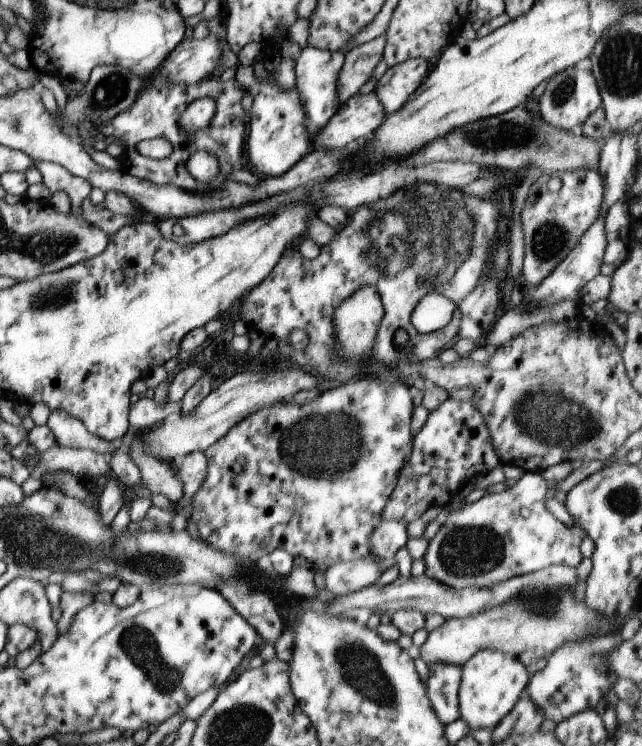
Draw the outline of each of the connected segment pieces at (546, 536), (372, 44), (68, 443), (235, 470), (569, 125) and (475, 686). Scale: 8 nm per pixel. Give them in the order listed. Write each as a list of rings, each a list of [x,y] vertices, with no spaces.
[[[526,473],[511,488],[502,492],[486,493],[479,500],[466,503],[461,493],[456,493],[448,505],[449,513],[436,536],[429,540],[423,556],[424,574],[456,590],[462,588],[488,588],[506,582],[511,578],[530,574],[550,565],[566,565],[575,569],[582,562],[580,545],[584,540],[584,530],[576,523],[567,526],[546,508],[546,490],[550,486],[541,473]]]
[[[379,36],[364,44],[354,45],[344,55],[344,66],[338,74],[338,100],[340,104],[356,95],[372,77],[374,68],[383,59],[385,36]]]
[[[62,409],[50,412],[47,425],[54,434],[56,444],[68,448],[90,449],[104,456],[107,463],[118,447],[119,441],[104,440],[92,434],[81,420]]]
[[[384,376],[383,379],[361,377],[358,380],[352,379],[338,388],[324,391],[316,400],[312,400],[304,406],[292,404],[291,401],[287,401],[290,404],[276,402],[276,404],[256,410],[254,414],[246,416],[246,420],[240,420],[224,438],[215,442],[204,452],[208,462],[208,476],[192,500],[192,504],[194,504],[192,518],[196,520],[200,538],[225,554],[240,556],[252,563],[257,563],[260,558],[264,558],[266,554],[270,554],[278,548],[284,549],[293,557],[304,556],[311,567],[320,566],[320,564],[329,567],[341,562],[354,562],[354,560],[368,558],[368,556],[374,558],[375,554],[372,554],[372,550],[370,550],[370,535],[372,530],[381,523],[384,506],[396,488],[401,468],[408,464],[408,458],[412,452],[414,436],[412,436],[410,420],[412,420],[414,410],[414,402],[412,402],[414,394],[415,391],[410,382],[401,381],[393,376]]]
[[[568,67],[555,74],[548,80],[546,89],[539,98],[539,114],[542,120],[564,132],[572,132],[576,126],[582,126],[588,116],[592,116],[600,106],[603,106],[603,100],[594,74],[590,69],[577,67]]]
[[[480,650],[461,667],[461,683],[458,692],[460,719],[466,722],[470,730],[498,726],[500,720],[511,712],[528,686],[526,667],[516,656],[510,656],[503,650]]]

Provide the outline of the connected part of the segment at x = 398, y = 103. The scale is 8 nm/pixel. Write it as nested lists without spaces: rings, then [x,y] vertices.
[[[412,58],[386,70],[377,80],[373,91],[378,94],[378,100],[384,102],[387,113],[398,112],[400,108],[404,108],[404,104],[426,80],[431,65],[424,58]]]

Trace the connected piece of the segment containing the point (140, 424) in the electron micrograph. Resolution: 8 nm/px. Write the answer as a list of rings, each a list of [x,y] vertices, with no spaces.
[[[141,398],[131,405],[128,426],[140,433],[151,430],[172,414],[180,415],[180,408],[181,403],[166,403],[164,406],[160,406],[154,402],[154,399]]]

